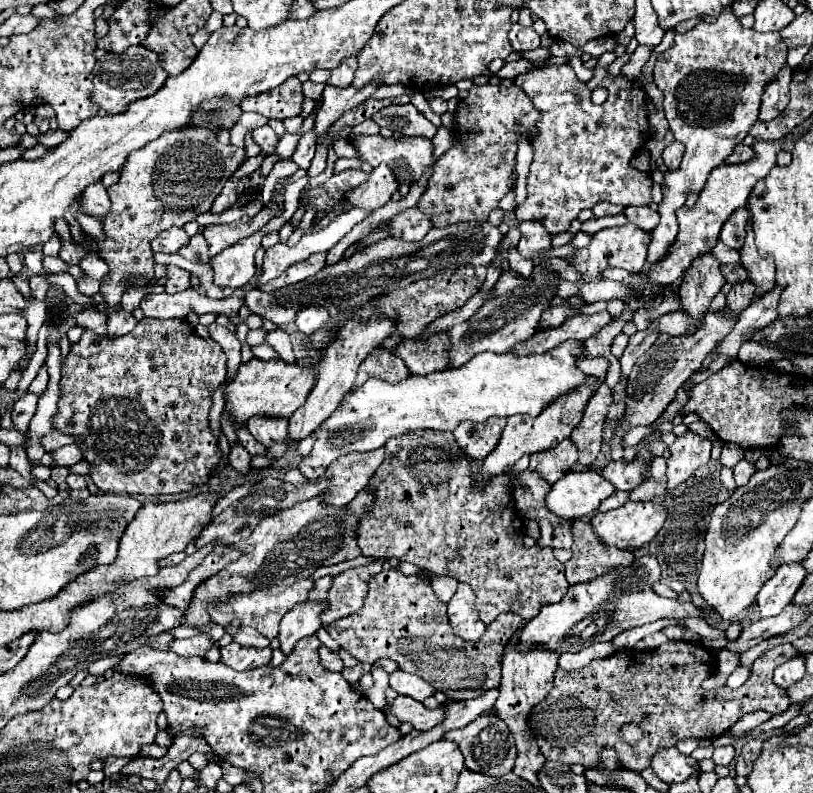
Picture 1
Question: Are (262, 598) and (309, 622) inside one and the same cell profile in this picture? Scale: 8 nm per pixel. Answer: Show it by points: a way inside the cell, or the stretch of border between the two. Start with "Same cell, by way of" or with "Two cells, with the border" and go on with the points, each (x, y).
Two cells, with the border (277, 638), (281, 619), (285, 616), (286, 612), (291, 610), (291, 607), (309, 599), (309, 592), (315, 586), (315, 581)

